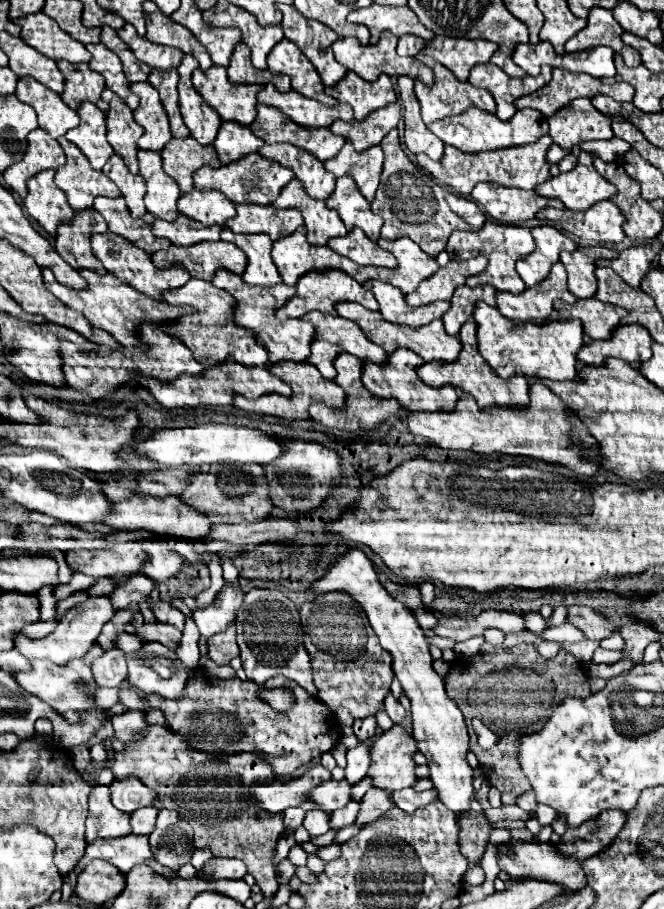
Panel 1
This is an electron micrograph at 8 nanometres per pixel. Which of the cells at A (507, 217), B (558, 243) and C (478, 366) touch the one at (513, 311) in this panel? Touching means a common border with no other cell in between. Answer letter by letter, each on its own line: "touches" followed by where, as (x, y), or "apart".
A: apart
B: touches (544, 277)
C: apart

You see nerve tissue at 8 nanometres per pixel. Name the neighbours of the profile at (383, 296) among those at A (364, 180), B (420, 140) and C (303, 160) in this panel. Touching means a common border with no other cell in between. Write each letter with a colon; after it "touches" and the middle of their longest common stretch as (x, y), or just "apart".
A: apart
B: apart
C: apart

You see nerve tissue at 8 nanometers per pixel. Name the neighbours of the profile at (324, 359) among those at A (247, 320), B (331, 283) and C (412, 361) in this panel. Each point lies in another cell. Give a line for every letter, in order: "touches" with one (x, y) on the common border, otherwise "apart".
A: touches (314, 335)
B: touches (319, 311)
C: touches (376, 363)

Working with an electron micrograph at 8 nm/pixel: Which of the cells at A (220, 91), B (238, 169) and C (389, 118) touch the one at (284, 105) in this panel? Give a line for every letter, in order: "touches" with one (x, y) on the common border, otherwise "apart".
A: touches (259, 92)
B: apart
C: touches (342, 120)

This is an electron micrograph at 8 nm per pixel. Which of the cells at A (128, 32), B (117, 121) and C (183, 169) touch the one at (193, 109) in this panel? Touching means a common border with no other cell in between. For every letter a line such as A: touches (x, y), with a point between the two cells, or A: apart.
A: touches (180, 61)
B: apart
C: touches (198, 141)

